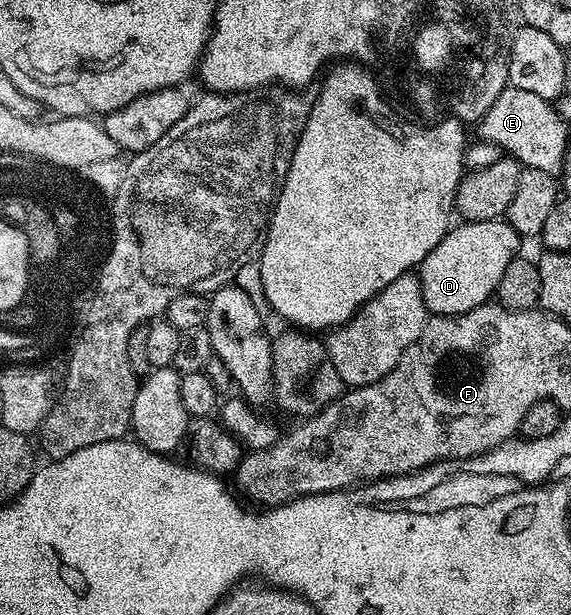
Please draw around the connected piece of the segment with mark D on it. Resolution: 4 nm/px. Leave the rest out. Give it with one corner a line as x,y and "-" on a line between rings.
488,219
489,221
469,221
466,225
454,224
431,255
427,255
419,266
421,290
426,310
438,317
454,317
460,313
471,311
475,307
486,304
496,294
499,279
503,279
503,271
507,271
507,263
518,256
517,249
523,244
521,234
509,225
505,219

